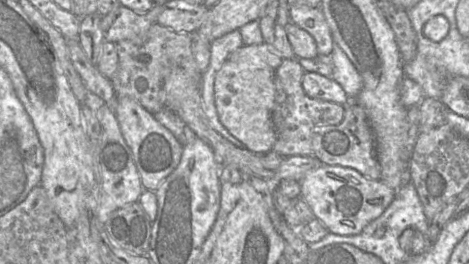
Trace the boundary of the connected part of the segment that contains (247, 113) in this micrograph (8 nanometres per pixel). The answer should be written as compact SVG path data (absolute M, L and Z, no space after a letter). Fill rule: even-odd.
M266 43L242 46L227 57L215 76L214 100L220 122L246 149L256 154L267 154L273 150L276 142L272 119L274 76L283 60L282 56Z

